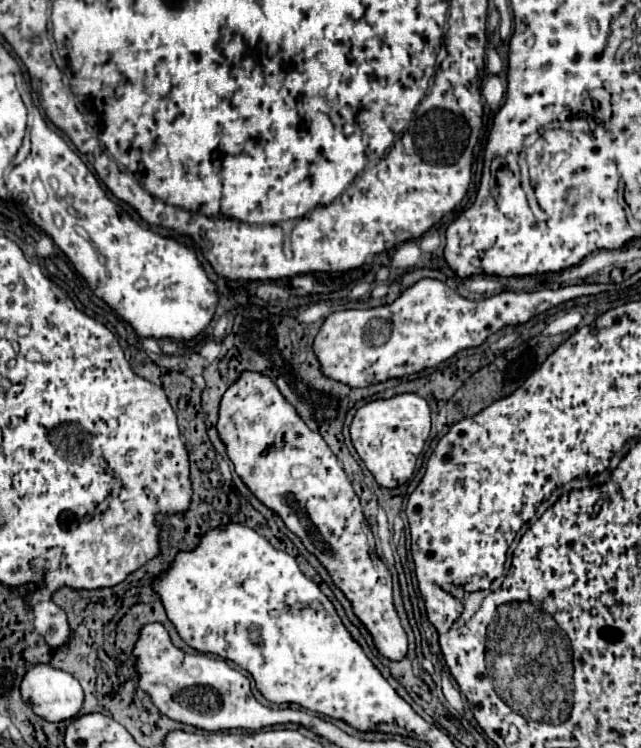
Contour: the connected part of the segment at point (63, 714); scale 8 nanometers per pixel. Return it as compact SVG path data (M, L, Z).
M37 664L31 670L27 670L23 680L21 680L19 690L21 690L23 702L31 704L33 712L37 716L49 720L49 722L61 722L61 720L73 718L81 710L81 704L83 704L81 684L69 672L57 670L57 668L49 666L49 664Z

